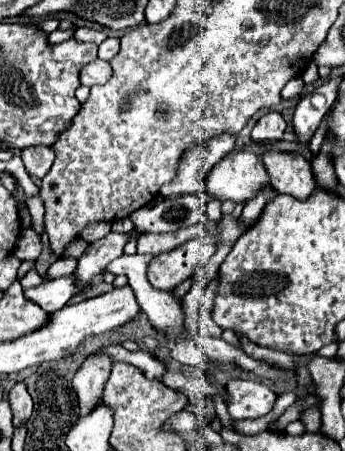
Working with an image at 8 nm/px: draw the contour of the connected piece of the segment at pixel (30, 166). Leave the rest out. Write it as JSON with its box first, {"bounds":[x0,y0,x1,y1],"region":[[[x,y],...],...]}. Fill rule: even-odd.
{"bounds":[20,147,54,179],"region":[[[28,147],[28,149],[22,149],[20,157],[22,157],[24,165],[26,165],[28,175],[38,177],[38,179],[42,179],[50,171],[50,167],[54,163],[52,147]]]}

